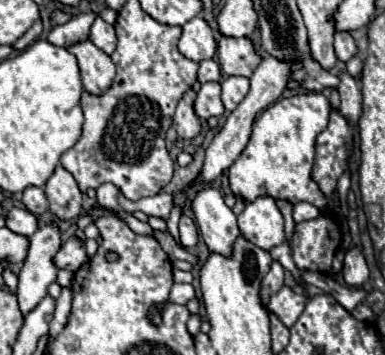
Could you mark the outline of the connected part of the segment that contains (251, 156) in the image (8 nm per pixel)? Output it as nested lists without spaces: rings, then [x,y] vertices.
[[[298,93],[270,105],[254,121],[246,149],[228,169],[230,189],[234,191],[234,195],[244,197],[246,203],[254,201],[258,195],[286,199],[292,205],[306,201],[318,209],[324,209],[326,213],[328,199],[314,181],[312,167],[316,157],[316,137],[328,127],[328,119],[330,103],[322,93]]]

